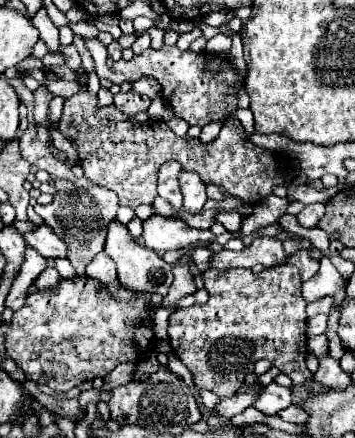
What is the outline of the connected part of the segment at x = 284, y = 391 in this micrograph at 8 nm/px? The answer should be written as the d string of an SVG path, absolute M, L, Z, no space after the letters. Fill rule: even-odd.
M272 382L272 384L268 384L262 390L262 394L258 396L258 400L256 400L254 406L262 414L272 416L272 414L278 414L282 408L288 408L290 404L292 404L292 392L290 392L290 388L284 388L280 384Z

